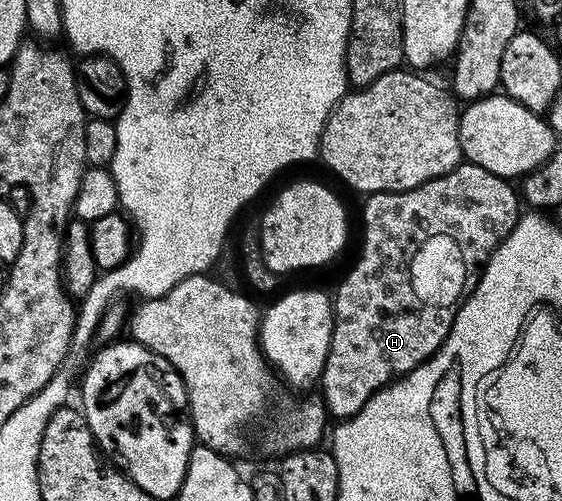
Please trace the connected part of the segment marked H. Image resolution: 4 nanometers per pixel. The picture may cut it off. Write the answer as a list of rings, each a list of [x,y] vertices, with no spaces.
[[[461,163],[446,175],[430,179],[413,189],[407,189],[401,193],[373,193],[365,200],[368,202],[364,205],[364,246],[360,249],[360,258],[357,259],[356,266],[341,279],[340,286],[336,289],[336,297],[334,293],[332,338],[326,355],[326,363],[323,371],[320,372],[318,382],[319,388],[324,388],[324,394],[322,394],[324,407],[333,418],[347,419],[353,417],[379,389],[384,389],[387,385],[398,380],[399,377],[404,377],[410,371],[414,371],[414,367],[418,367],[423,361],[429,361],[440,350],[442,343],[450,335],[452,324],[456,318],[456,311],[462,298],[479,281],[484,266],[492,258],[492,252],[506,240],[512,233],[512,229],[520,221],[522,201],[517,190],[513,186],[512,190],[508,185],[511,184],[505,178],[486,171],[486,167]]]

